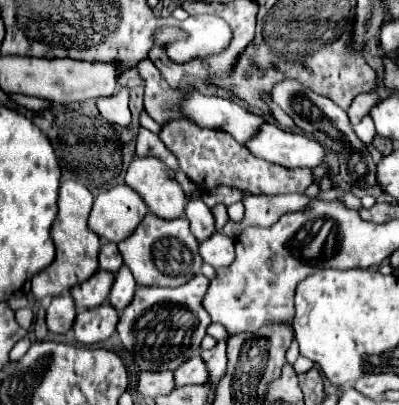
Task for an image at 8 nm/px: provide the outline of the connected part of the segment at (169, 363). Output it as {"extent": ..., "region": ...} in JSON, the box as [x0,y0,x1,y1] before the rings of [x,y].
{"extent":[117,274,211,370],"region":[[[201,274],[177,288],[137,286],[131,304],[119,316],[117,334],[135,358],[139,370],[177,370],[185,360],[189,360],[189,356],[199,352],[199,344],[211,324],[211,318],[203,308],[207,286],[209,280]]]}

